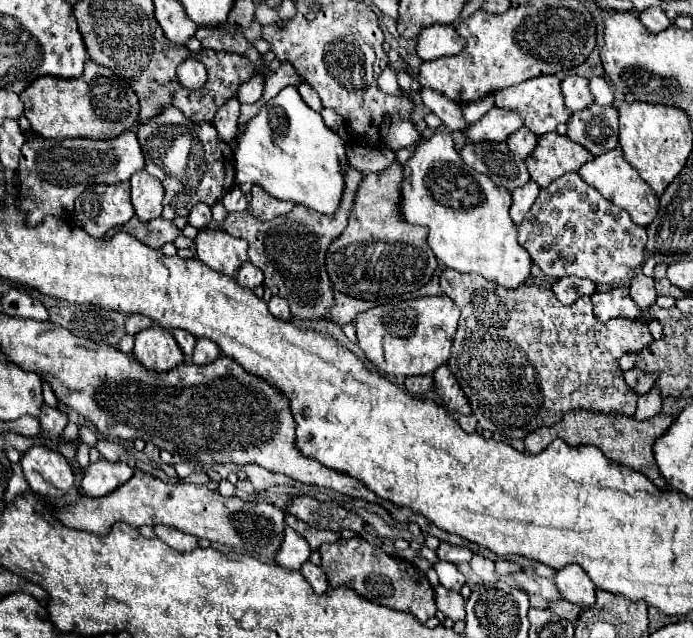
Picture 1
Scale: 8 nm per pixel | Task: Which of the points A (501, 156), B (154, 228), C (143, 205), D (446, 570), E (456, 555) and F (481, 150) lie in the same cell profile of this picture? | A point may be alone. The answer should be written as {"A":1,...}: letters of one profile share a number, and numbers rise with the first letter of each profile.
{"A":1,"B":2,"C":3,"D":4,"E":5,"F":1}

